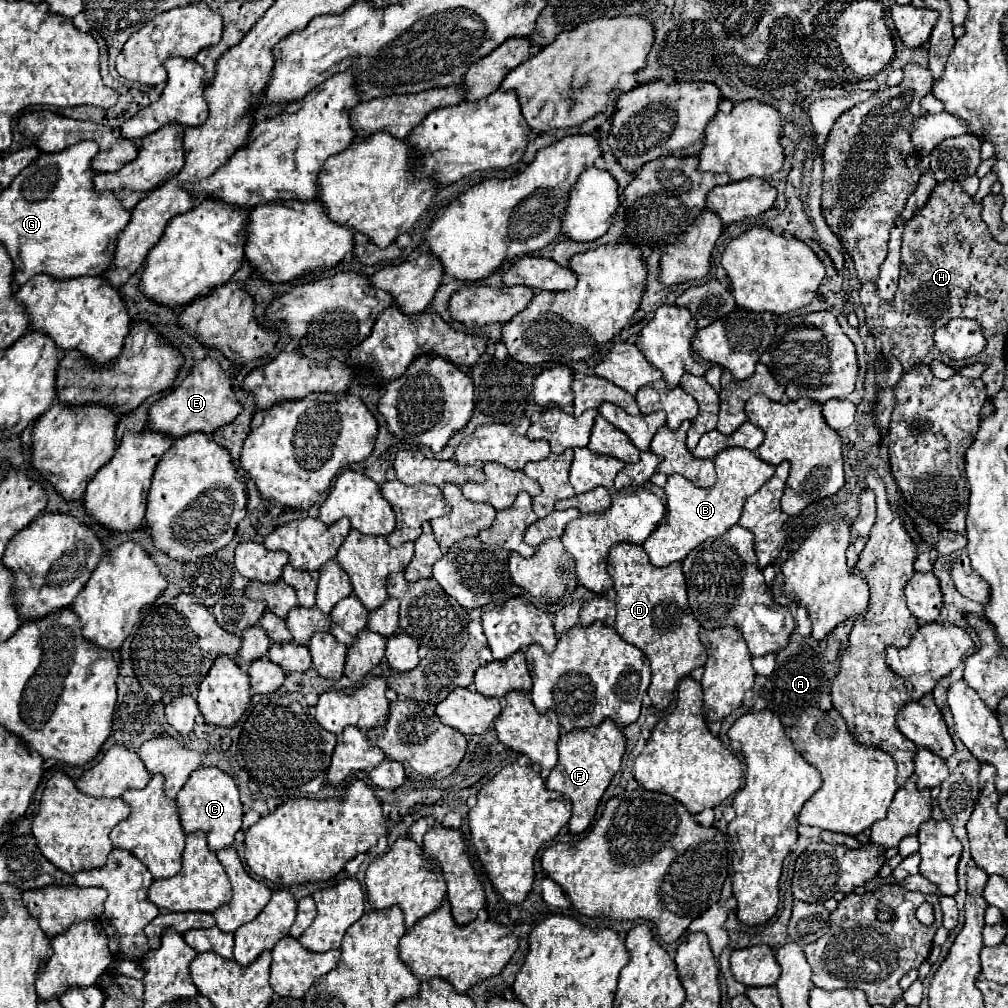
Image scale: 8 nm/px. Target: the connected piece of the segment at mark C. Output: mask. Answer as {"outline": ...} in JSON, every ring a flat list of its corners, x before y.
{"outline":[[215,766,199,768,197,772,193,772,193,776,187,780,187,784,177,794,175,802,177,802,177,810,179,810,181,828,187,834,191,834,195,830,203,830,207,834,207,846,213,852,229,848,233,844,235,832,241,830,243,806,239,802,239,790,233,782,233,778]]}

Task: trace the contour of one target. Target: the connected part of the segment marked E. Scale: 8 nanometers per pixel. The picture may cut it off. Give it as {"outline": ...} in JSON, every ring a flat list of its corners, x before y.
{"outline":[[209,352,207,358,191,370,191,374,181,382,179,388,171,390,167,396,151,404,147,428,173,438,183,438,193,432,213,434,221,426,233,422,243,408,231,388,231,368,233,364,229,364,229,360,221,356,221,352]]}

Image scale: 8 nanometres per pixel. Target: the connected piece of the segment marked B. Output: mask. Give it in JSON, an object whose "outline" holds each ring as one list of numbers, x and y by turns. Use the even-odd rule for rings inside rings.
{"outline":[[727,448,715,458,717,482,713,488,697,488,679,474,669,476,665,484,667,512,657,526,657,530,645,540,643,550,649,562,657,568,681,562,693,548,697,548,707,538,717,538,737,524,745,500,755,494,775,472,775,466,763,462,757,454,747,448]]}

